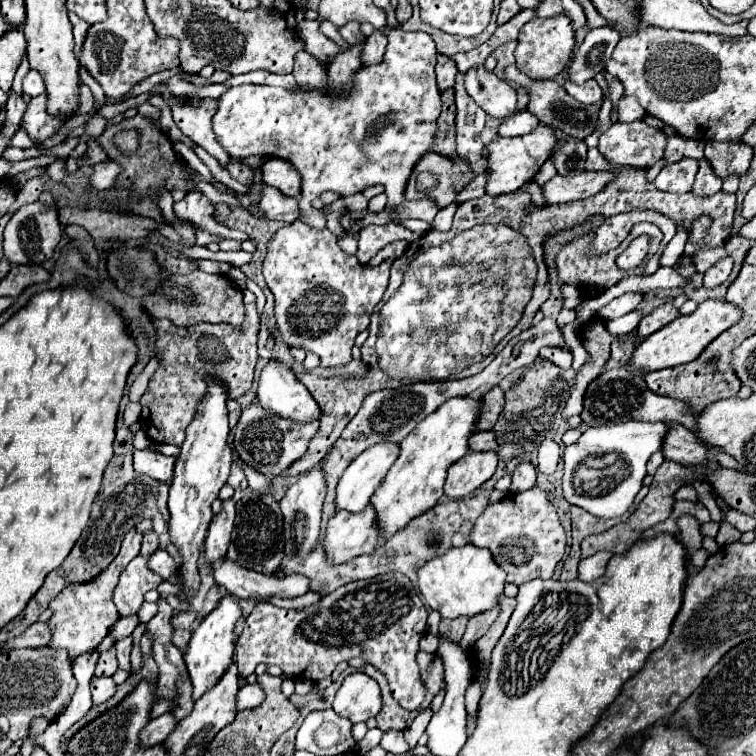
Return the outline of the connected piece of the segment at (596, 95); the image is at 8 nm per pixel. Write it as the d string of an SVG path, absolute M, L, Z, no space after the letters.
M589 79L589 81L583 83L583 85L575 85L575 83L567 81L567 83L565 83L565 91L571 93L579 103L587 103L587 105L597 103L597 101L601 99L601 87L597 85L595 79Z

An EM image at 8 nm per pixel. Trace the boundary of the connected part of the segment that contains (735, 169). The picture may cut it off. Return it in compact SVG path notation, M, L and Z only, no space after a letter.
M705 143L705 159L711 163L711 167L715 167L715 175L719 175L721 179L729 175L743 175L749 169L751 157L753 149L745 143Z

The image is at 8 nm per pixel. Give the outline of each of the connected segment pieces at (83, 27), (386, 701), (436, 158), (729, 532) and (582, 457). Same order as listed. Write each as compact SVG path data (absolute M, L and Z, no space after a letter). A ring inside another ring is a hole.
M69 13L69 21L71 21L71 25L73 25L73 37L75 37L75 51L79 53L79 49L81 49L81 43L83 43L83 39L85 39L85 33L87 33L87 29L89 29L89 25L83 21L83 19L79 19L75 13Z
M365 665L363 667L363 673L367 673L369 677L375 677L375 681L379 683L381 687L381 695L383 695L383 709L375 717L377 721L377 727L381 731L389 731L389 729L395 729L395 731L405 731L411 721L415 719L415 711L407 711L403 707L399 707L395 703L395 699L391 697L389 693L389 687L387 687L387 681L385 677L381 677L381 673L373 667L373 665Z
M427 153L423 155L423 159L419 159L419 163L415 165L415 173L411 173L411 179L407 181L407 199L429 197L439 209L445 209L447 205L455 203L457 193L471 179L473 175L469 171L469 163L459 163L459 159L447 159L435 153ZM423 171L435 177L435 185L427 193L419 193L415 189L415 177Z
M721 521L721 527L719 527L719 533L717 533L715 541L717 541L719 547L723 547L723 545L727 545L727 543L735 543L735 541L739 541L739 537L741 537L741 533L735 531L735 527L731 527L729 523Z
M611 423L607 427L589 427L577 443L563 451L563 497L569 505L581 507L587 513L611 519L621 517L633 503L643 481L643 467L649 457L661 449L665 423Z

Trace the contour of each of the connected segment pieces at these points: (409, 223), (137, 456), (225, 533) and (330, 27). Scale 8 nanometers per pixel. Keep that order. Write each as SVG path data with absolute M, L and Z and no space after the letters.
M405 219L405 221L397 221L397 223L401 223L403 227L407 227L409 231L413 231L413 233L417 233L417 235L425 235L425 233L431 229L429 223L425 223L425 221L415 221L415 219Z
M153 449L133 451L133 467L137 473L143 473L157 481L169 481L175 469L175 457L165 457Z
M225 499L221 513L213 515L209 523L209 531L205 535L205 561L207 563L213 563L227 553L233 521L235 521L235 501Z
M325 20L321 22L320 30L325 36L337 43L340 52L347 50L348 44L342 39L338 29L330 21Z

